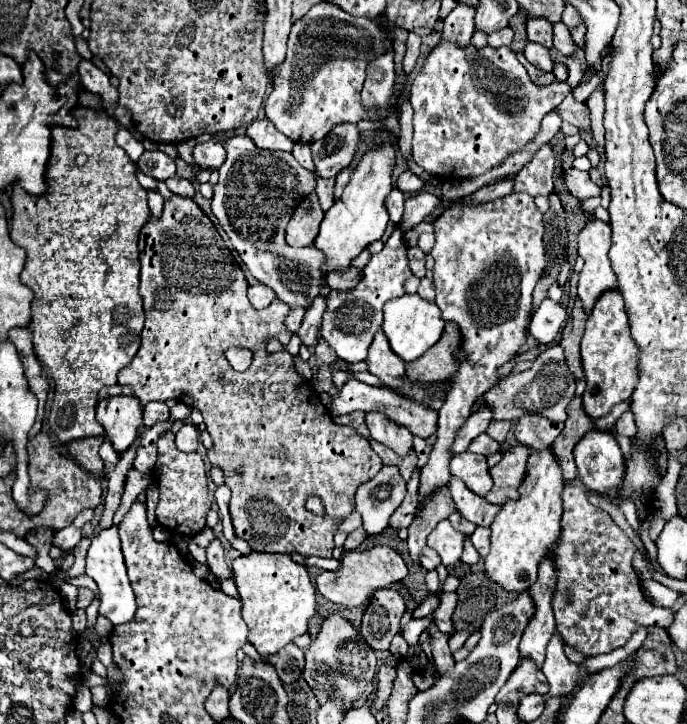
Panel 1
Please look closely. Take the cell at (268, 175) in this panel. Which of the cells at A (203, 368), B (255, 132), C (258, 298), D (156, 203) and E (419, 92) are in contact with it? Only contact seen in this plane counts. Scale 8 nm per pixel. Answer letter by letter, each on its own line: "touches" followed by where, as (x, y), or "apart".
A: touches (284, 302)
B: touches (265, 148)
C: touches (269, 287)
D: apart
E: apart

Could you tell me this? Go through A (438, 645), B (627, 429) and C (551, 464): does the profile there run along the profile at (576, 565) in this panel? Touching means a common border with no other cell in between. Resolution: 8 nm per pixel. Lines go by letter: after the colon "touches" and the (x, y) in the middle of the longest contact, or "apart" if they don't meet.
A: apart
B: apart
C: touches (563, 508)

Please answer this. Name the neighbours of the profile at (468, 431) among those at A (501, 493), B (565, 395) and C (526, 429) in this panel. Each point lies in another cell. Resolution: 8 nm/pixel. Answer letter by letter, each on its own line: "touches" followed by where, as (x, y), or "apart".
A: apart
B: touches (492, 408)
C: apart

